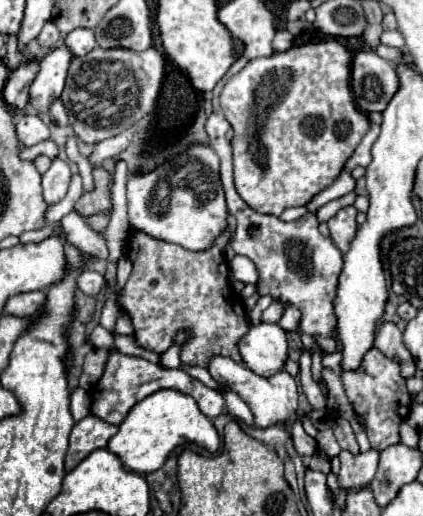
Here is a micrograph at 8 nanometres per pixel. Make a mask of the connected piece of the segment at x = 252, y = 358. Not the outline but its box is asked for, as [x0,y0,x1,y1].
[238,324,288,376]

